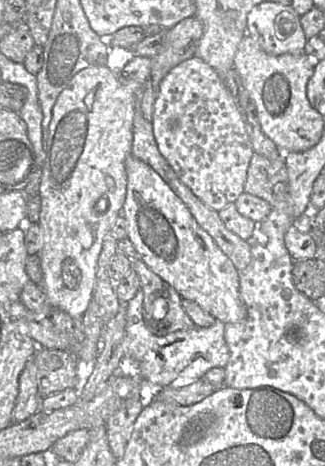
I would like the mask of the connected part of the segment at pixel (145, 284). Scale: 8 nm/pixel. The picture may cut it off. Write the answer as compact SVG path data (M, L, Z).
M140 258L130 259L132 271L140 279L140 290L143 292L142 317L148 330L157 336L165 336L197 327L184 311L183 298L176 290Z

